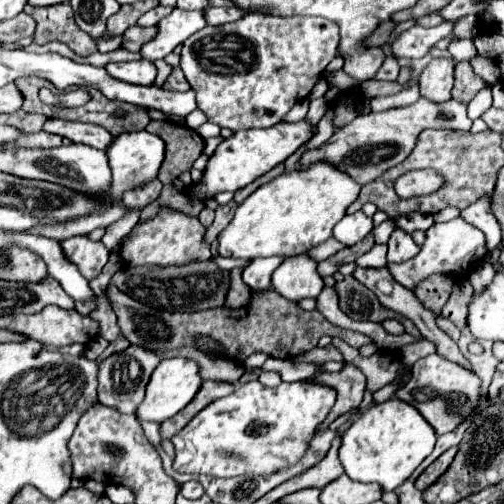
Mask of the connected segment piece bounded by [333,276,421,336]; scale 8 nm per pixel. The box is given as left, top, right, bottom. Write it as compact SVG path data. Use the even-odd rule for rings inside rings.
M345 276L341 282L337 282L335 292L339 294L339 308L353 320L371 320L371 322L385 322L385 320L399 320L405 326L407 334L413 336L421 336L419 328L405 316L387 310L379 304L377 296L363 286L359 280L355 280L353 276Z

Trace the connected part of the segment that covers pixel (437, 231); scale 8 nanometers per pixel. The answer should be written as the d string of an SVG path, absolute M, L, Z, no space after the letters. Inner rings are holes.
M461 216L449 220L449 222L439 222L433 224L427 230L427 238L425 244L421 246L421 252L417 256L413 256L407 262L399 262L399 264L387 264L391 276L405 288L415 290L419 282L427 280L429 276L435 274L445 274L445 276L457 276L457 278L469 278L469 274L475 270L477 262L485 260L487 256L487 240L485 234L475 228L473 224L465 222Z

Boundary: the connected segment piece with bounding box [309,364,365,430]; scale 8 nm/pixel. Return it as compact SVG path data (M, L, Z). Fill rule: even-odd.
M345 364L341 372L325 372L321 376L313 376L309 382L325 382L337 390L337 402L333 406L333 412L329 414L329 420L321 424L319 430L325 430L337 416L349 412L351 408L357 408L363 400L365 376L353 364Z

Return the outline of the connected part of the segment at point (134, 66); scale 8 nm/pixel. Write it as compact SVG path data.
M139 60L139 62L111 62L105 66L107 74L129 84L143 84L151 86L157 74L157 68L149 60Z

